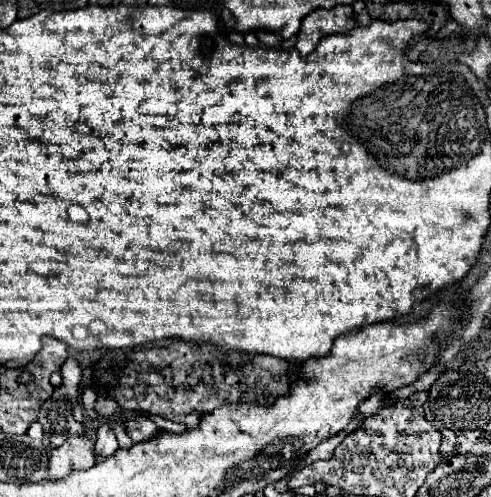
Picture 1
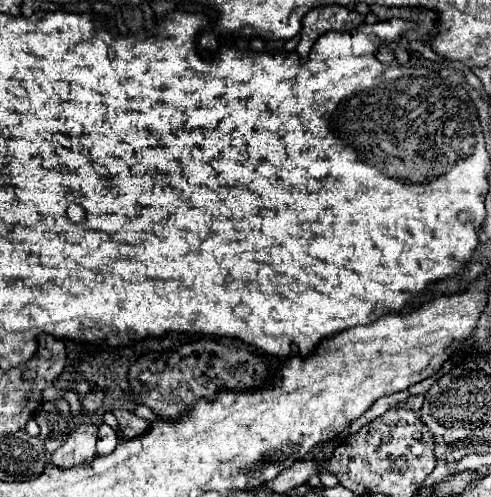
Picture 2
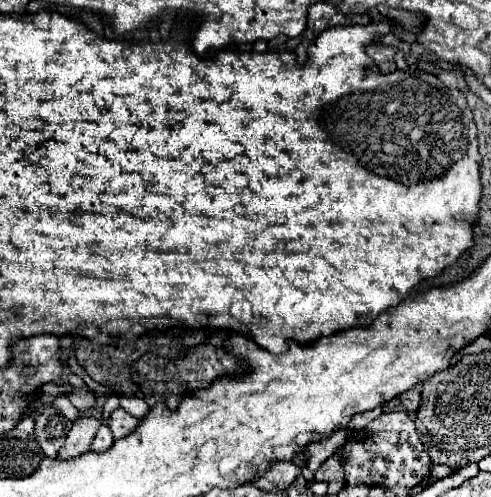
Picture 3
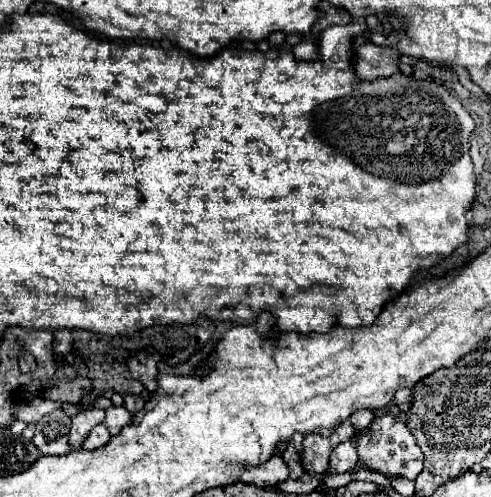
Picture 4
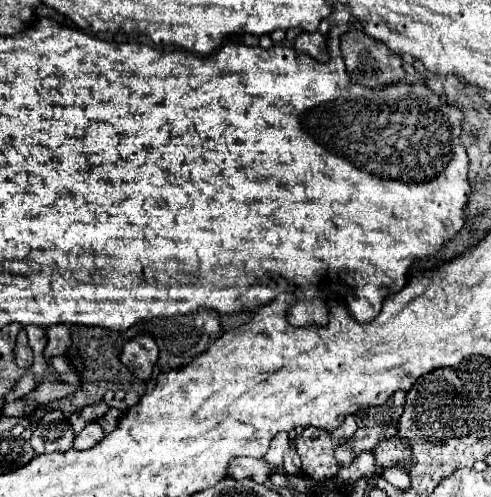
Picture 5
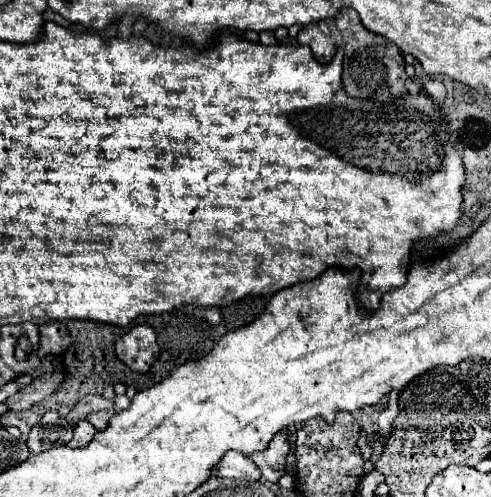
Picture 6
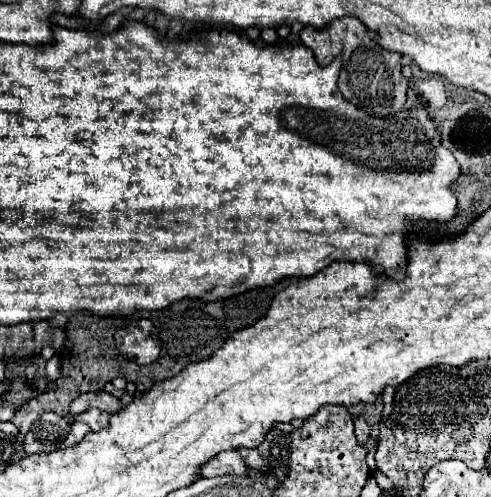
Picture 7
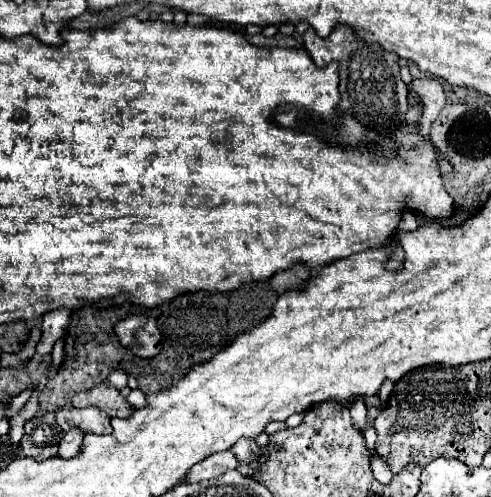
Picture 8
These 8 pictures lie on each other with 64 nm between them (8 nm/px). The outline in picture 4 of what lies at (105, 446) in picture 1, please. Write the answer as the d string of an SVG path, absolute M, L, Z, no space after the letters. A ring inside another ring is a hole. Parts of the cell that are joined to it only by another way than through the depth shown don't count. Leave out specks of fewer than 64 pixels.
M98 424L90 430L90 434L86 436L88 440L82 442L82 450L96 450L100 446L104 446L108 440L110 440L110 432L106 430L104 424Z

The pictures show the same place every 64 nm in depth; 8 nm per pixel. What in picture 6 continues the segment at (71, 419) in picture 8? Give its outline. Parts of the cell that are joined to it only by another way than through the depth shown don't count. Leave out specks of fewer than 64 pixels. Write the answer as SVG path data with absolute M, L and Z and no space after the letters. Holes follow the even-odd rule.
M104 410L104 412L92 412L88 416L88 422L96 428L96 430L104 430L108 426L108 420L116 414L116 410Z

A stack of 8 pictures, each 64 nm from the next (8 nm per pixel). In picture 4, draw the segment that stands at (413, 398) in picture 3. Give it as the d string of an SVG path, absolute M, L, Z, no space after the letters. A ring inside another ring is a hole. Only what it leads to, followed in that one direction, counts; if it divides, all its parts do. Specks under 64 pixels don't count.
M398 390L398 392L394 394L394 402L396 402L396 406L398 406L400 412L406 412L406 410L408 410L410 398L412 398L412 390Z

